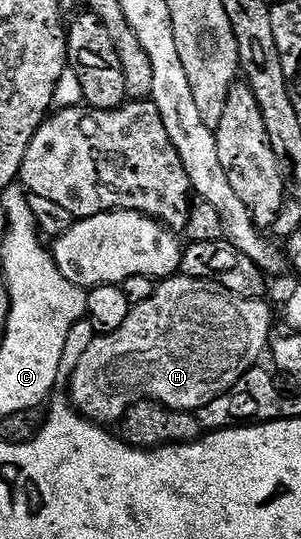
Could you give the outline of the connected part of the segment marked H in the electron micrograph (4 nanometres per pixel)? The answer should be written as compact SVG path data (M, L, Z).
M175 275L165 278L155 288L152 299L131 308L124 327L115 333L95 336L92 347L80 355L76 371L68 379L68 400L82 416L103 427L121 422L133 405L141 401L157 401L165 409L194 413L212 399L224 395L237 381L259 364L262 352L267 352L272 341L270 328L274 317L267 302L252 297L241 297L220 283L199 277Z

